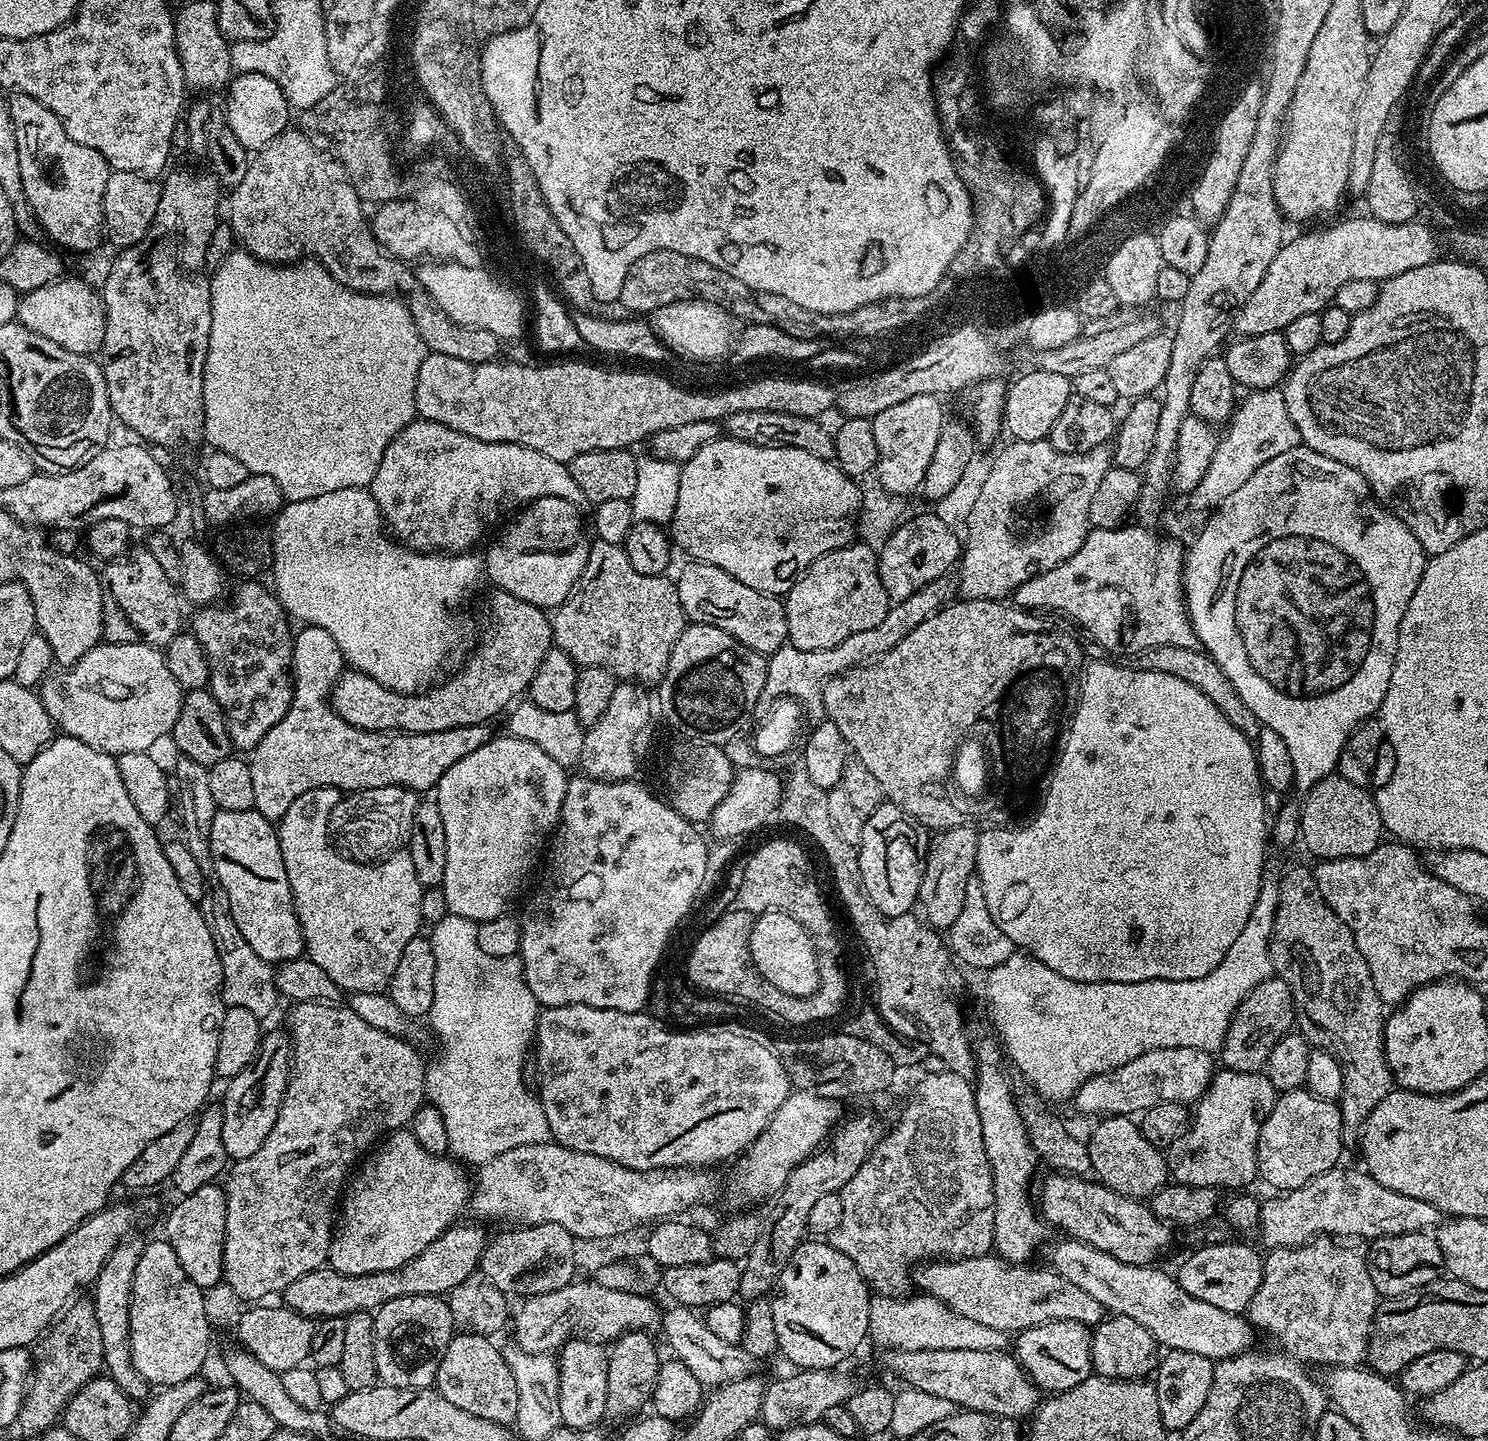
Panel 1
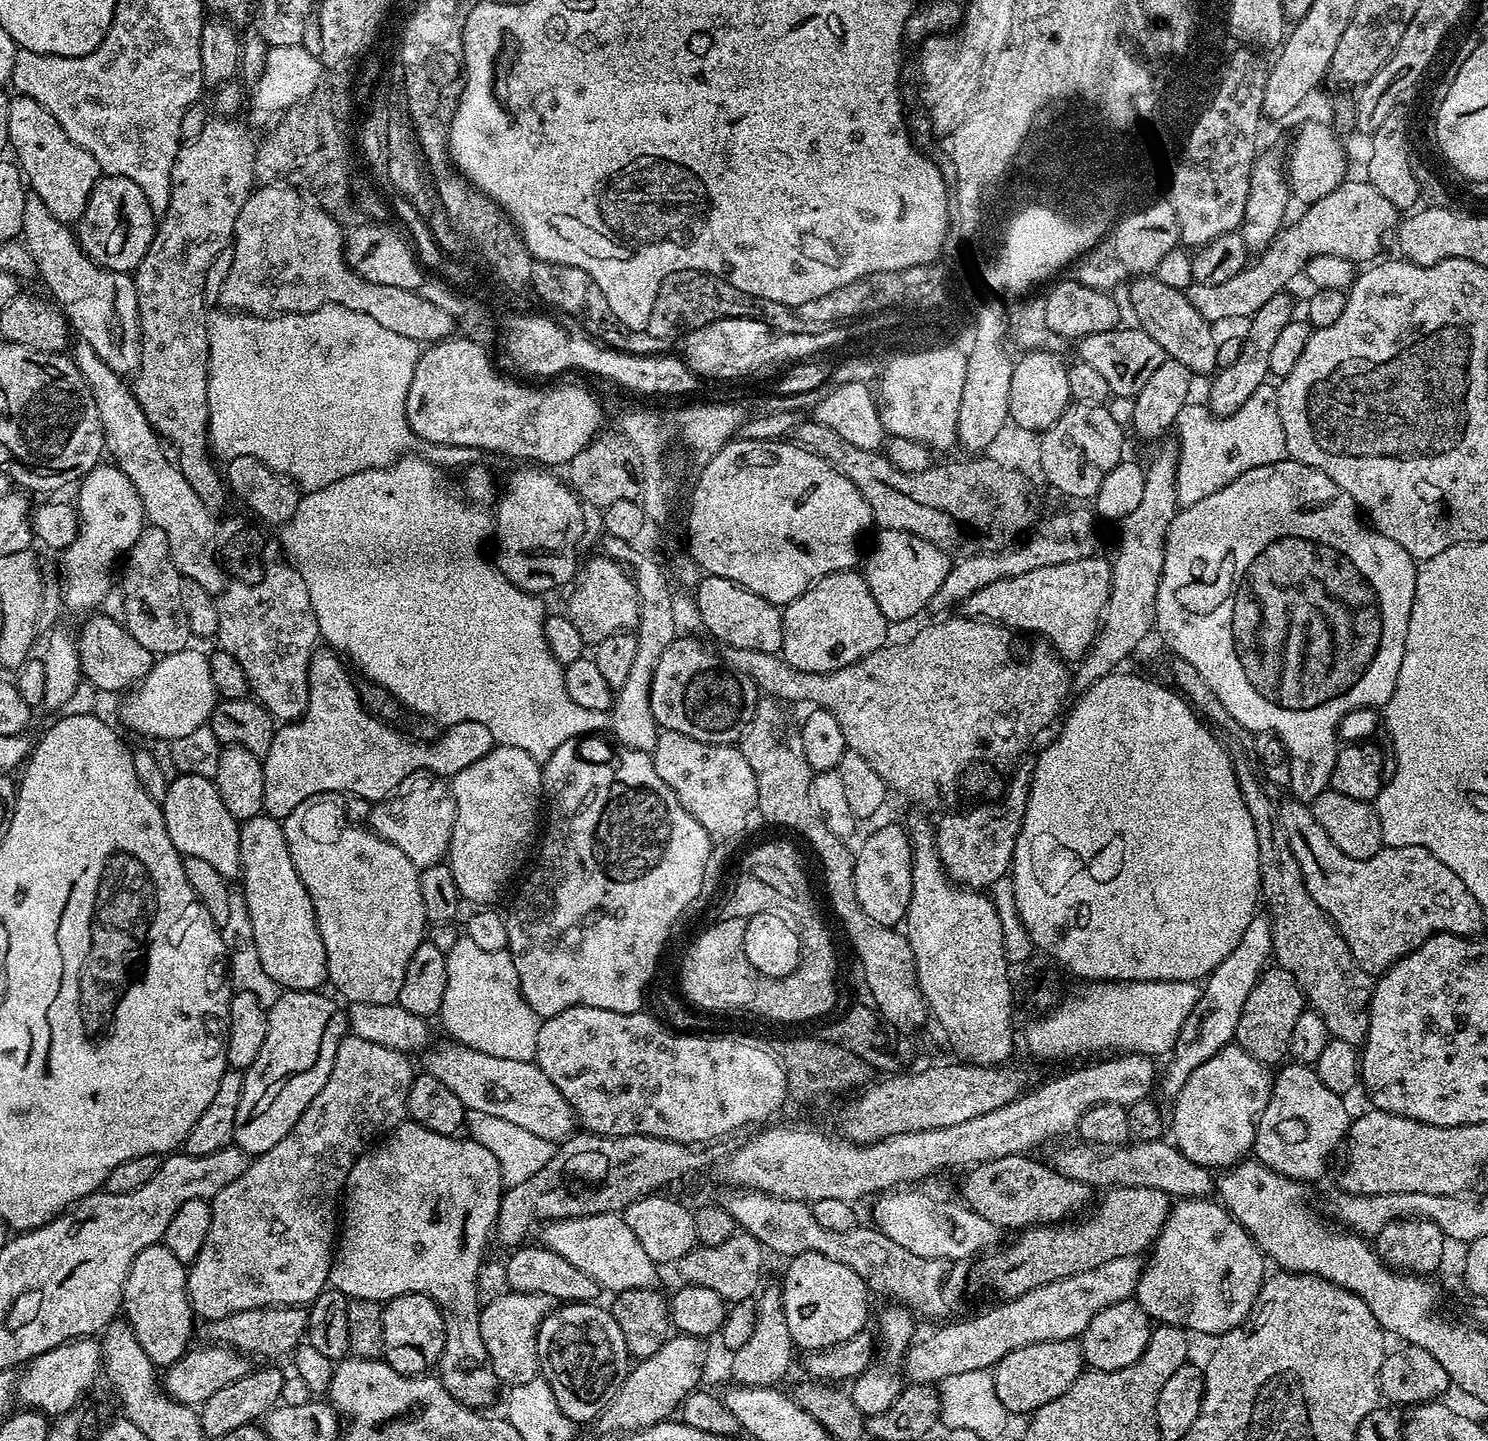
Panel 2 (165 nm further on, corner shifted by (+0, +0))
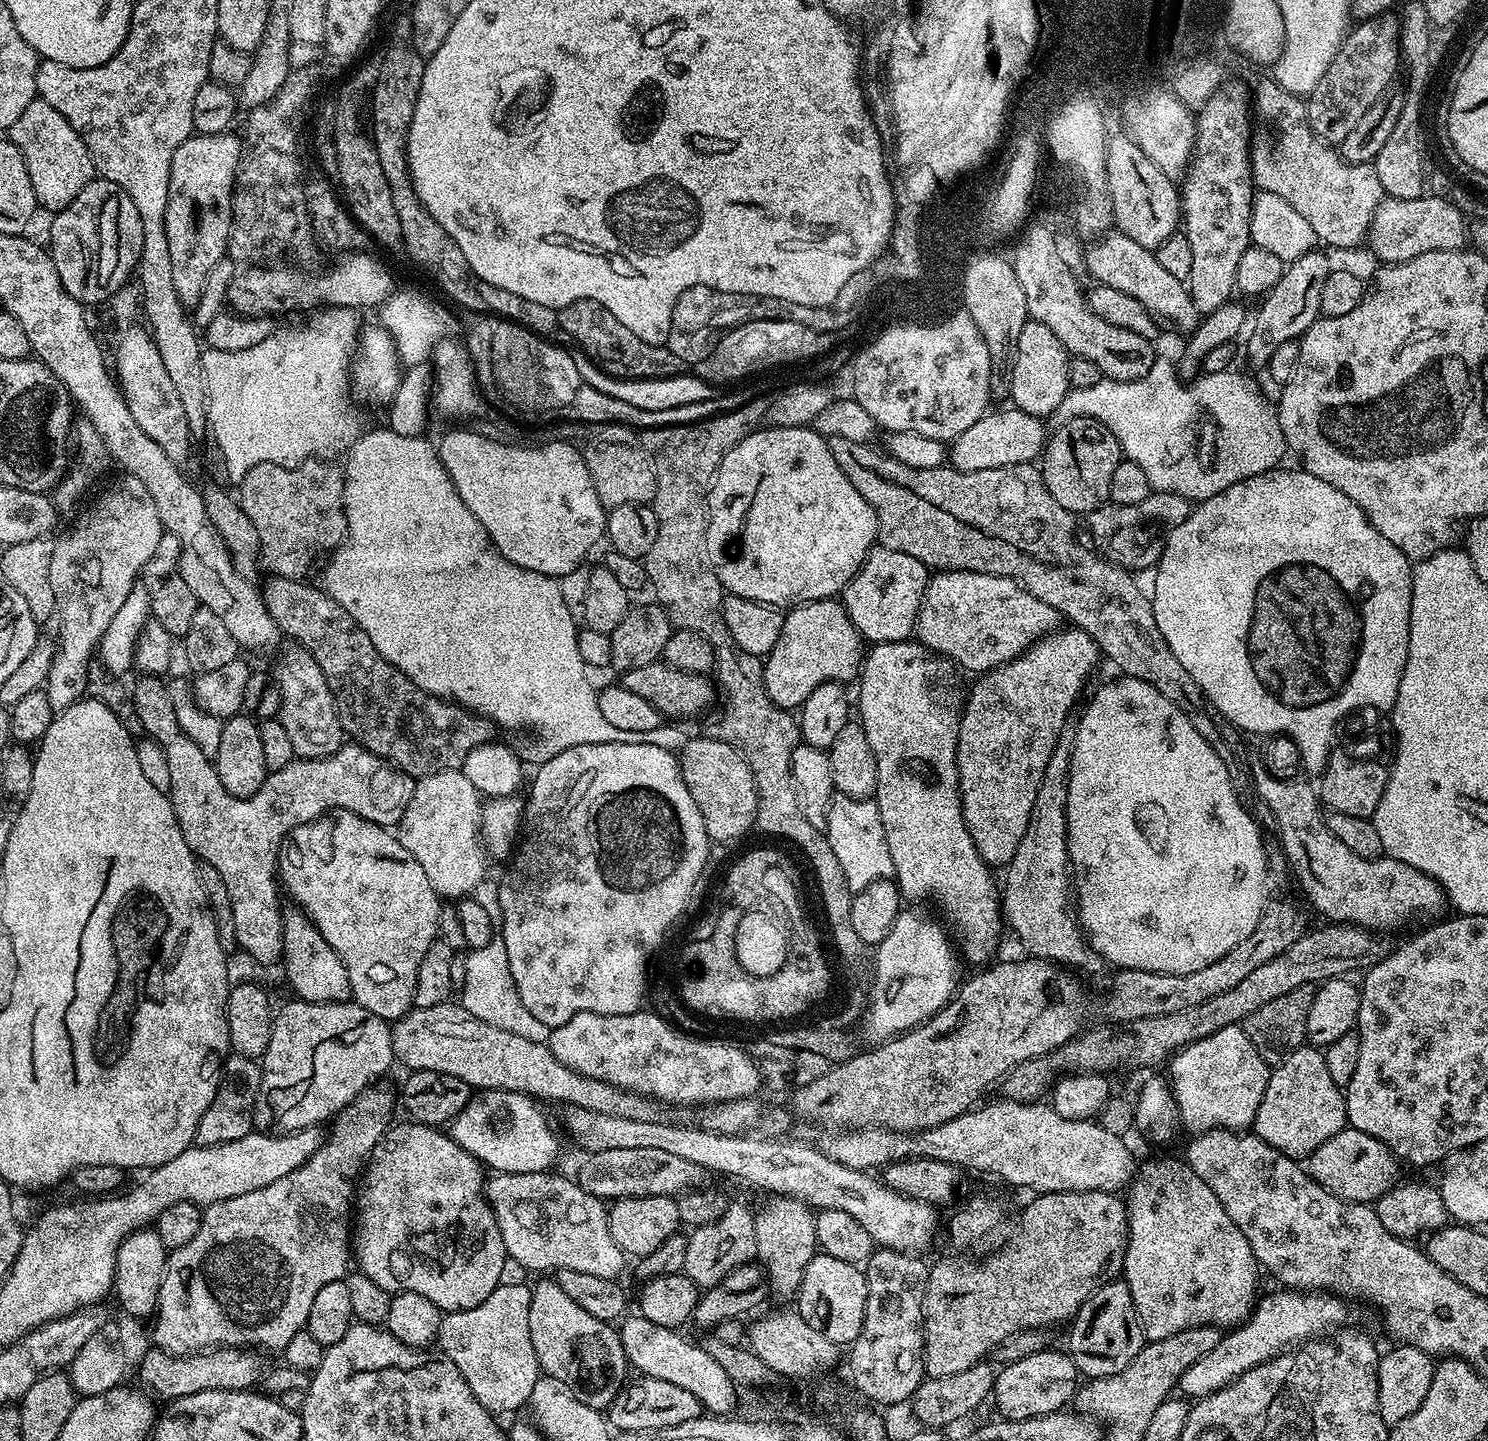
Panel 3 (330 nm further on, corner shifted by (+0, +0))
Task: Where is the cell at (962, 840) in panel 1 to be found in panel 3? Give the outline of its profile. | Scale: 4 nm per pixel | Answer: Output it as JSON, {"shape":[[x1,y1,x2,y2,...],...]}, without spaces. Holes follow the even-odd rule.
{"shape":[[1068,626,1065,632,1060,631,1053,630,1041,636,1018,658,983,673,972,693,969,696,967,693,962,708,956,747,962,814,978,854,989,866,1006,866,1010,858,1014,858,1014,850,1018,850,1018,842,1022,842,1022,834,1026,834,1028,819,1034,810,1034,798,1038,798,1038,786,1042,786,1042,774,1050,762,1050,754,1054,754,1058,738,1065,735,1068,715,1079,702,1088,684,1088,675,1102,660,1094,638,1083,629]]}

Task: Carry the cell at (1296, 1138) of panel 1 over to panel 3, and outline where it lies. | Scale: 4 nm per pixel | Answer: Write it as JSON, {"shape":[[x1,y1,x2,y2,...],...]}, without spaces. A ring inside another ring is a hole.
{"shape":[[1302,1046,1269,1071,1266,1094,1262,1094,1262,1102,1258,1106,1254,1131,1267,1144,1274,1146,1274,1150,1293,1158,1307,1158,1314,1150,1318,1150,1318,1146,1322,1146,1322,1142,1341,1132,1346,1127,1347,1119,1348,1105,1345,1093,1336,1085,1334,1078,1330,1078,1323,1051,1315,1046]]}

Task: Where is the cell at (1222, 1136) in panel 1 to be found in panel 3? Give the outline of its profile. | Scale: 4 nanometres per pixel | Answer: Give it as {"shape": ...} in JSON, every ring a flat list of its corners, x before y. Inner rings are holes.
{"shape":[[1231,1024,1198,1042,1186,1046,1181,1052,1171,1057,1172,1078,1170,1087,1176,1099,1179,1112,1179,1123,1189,1128,1189,1133,1208,1132,1211,1128,1231,1128,1244,1130,1255,1125,1258,1106,1262,1102,1262,1094,1266,1094,1266,1082,1270,1066,1254,1050,1254,1042,1244,1032,1240,1024]]}

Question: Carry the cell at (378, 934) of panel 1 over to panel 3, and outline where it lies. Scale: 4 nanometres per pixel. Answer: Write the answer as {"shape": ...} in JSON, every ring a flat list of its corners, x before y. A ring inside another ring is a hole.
{"shape":[[337,808,325,812,318,819,306,822,292,831,280,854,278,876,282,881,283,891,287,895,289,892,301,904,297,905,303,909,308,919,312,921,312,925,320,931,322,938,326,938,326,942,338,954,338,958,342,958,346,966,346,974,350,978,352,1000,358,1006,370,1010,370,1014,378,1014,378,1018,389,1022,400,1020,406,1013,411,1012,416,1003,414,990,418,982,418,966,422,966,422,958,426,958,426,950,430,950,432,943,438,939,442,907,441,896,434,890,434,886,430,886,430,878,426,878,426,870,418,866,414,854,410,854,410,850,406,850,406,846,402,846,399,839,387,827,380,827,372,821,367,821,366,818,359,817,357,813,351,813,348,809]]}

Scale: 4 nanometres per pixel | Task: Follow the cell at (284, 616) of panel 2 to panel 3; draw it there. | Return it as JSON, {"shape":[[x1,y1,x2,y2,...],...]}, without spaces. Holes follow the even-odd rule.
{"shape":[[296,648,278,668,276,674,280,693,278,717,293,743,295,757,300,760,319,760,332,756,343,747,346,733,333,692,314,657,305,649]]}

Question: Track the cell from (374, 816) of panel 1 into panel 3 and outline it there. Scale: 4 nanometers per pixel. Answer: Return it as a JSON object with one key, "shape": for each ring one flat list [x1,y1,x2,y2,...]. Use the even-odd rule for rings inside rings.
{"shape":[[462,770,421,776,398,825,398,839,426,870,430,886,441,898,464,898,484,880,488,872,486,845,482,839,480,814,482,793]]}

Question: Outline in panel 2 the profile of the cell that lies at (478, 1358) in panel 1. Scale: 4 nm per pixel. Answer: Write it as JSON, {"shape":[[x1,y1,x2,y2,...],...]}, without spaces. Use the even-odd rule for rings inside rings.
{"shape":[[406,1118,398,1127,387,1133,379,1143,369,1147,368,1151,361,1154,354,1162,354,1166,346,1178,342,1193,342,1223,338,1228,338,1243,334,1248,332,1269,328,1275,328,1284,337,1288,343,1296,353,1300,366,1298,367,1300,387,1302,393,1296,401,1296,402,1294,429,1296,440,1307,442,1322,444,1323,444,1349,440,1355,438,1375,446,1386,446,1390,450,1390,450,1394,454,1394,454,1398,458,1398,458,1402,462,1402,466,1407,473,1410,491,1409,488,1407,495,1402,496,1391,501,1391,502,1388,500,1379,494,1374,490,1354,486,1354,486,1342,482,1342,482,1326,480,1325,482,1299,479,1292,479,1274,480,1269,486,1263,484,1251,488,1248,488,1235,491,1232,493,1235,496,1228,496,1220,500,1216,500,1197,505,1188,506,1185,500,1178,498,1158,494,1158,494,1154,490,1154,490,1150,486,1150,486,1146,460,1134,454,1136,434,1134,434,1130,426,1130,426,1126,416,1124,410,1118]]}

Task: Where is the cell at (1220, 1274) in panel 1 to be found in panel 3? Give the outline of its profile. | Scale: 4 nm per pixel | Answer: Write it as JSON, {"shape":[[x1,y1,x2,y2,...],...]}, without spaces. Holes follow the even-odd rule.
{"shape":[[1183,1159,1148,1160,1144,1164,1143,1161,1139,1165,1130,1187,1127,1189,1126,1207,1128,1209,1128,1249,1124,1255,1122,1278,1130,1286,1130,1294,1140,1319,1140,1325,1144,1327,1145,1341,1151,1342,1162,1338,1170,1338,1174,1334,1182,1334,1182,1330,1190,1330,1191,1328,1225,1326,1224,1324,1236,1326,1249,1315,1250,1307,1253,1305,1254,1297,1257,1295,1256,1268,1258,1269,1258,1261,1256,1255,1252,1253,1250,1242,1246,1242,1242,1230,1238,1230,1238,1226,1234,1226,1230,1214,1226,1214,1222,1202,1218,1202,1214,1190,1210,1190,1210,1186,1206,1186,1206,1182,1202,1182,1202,1178,1198,1178,1198,1174,1194,1174,1194,1170,1187,1162]]}

